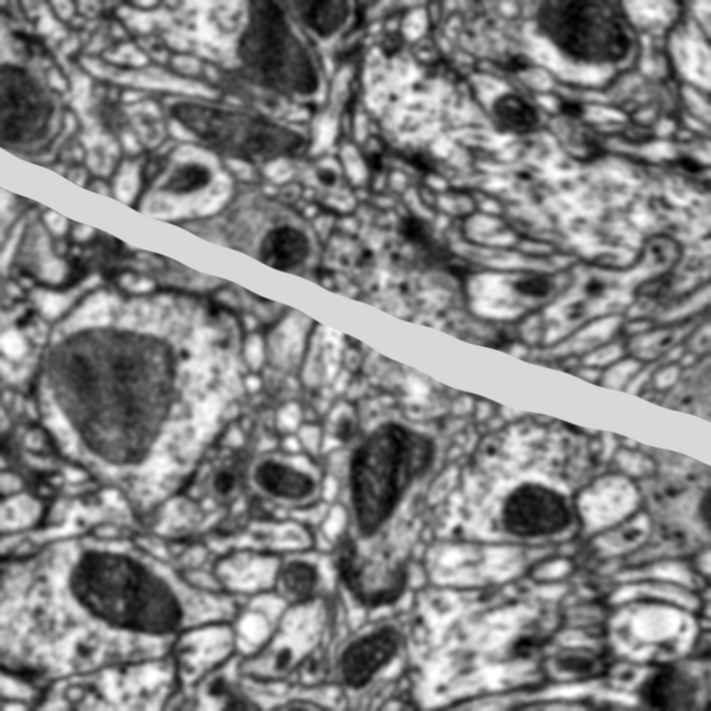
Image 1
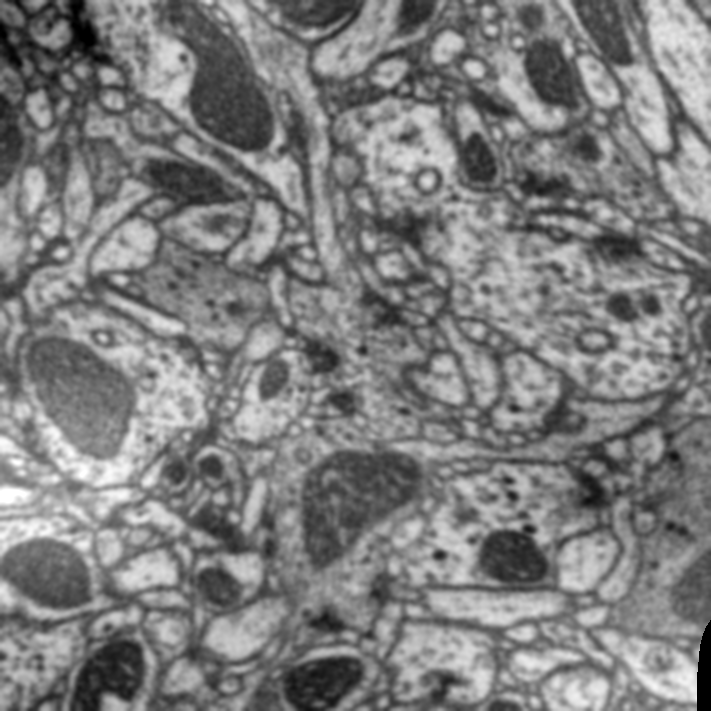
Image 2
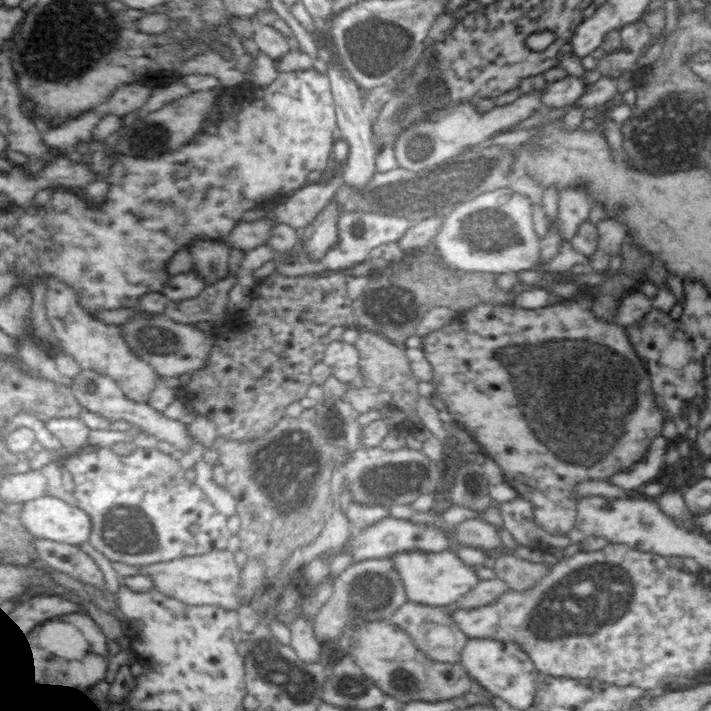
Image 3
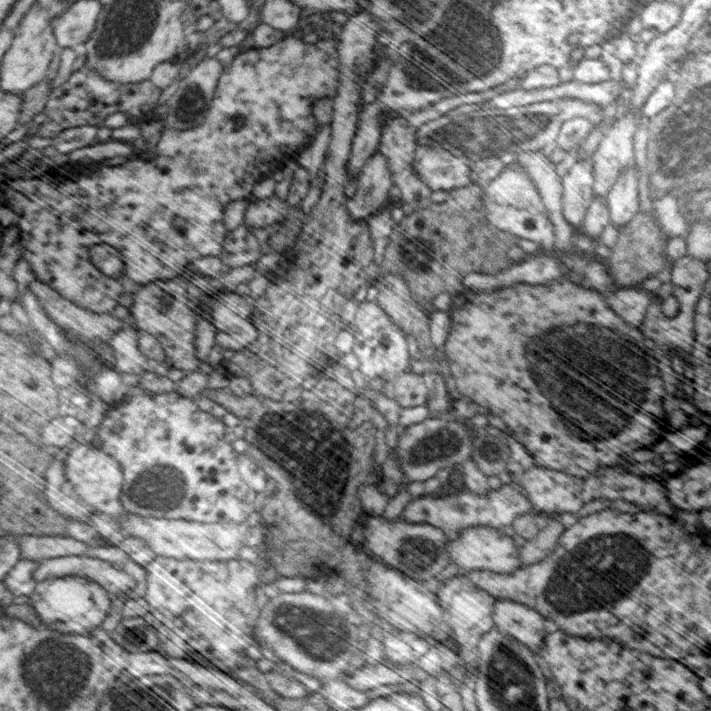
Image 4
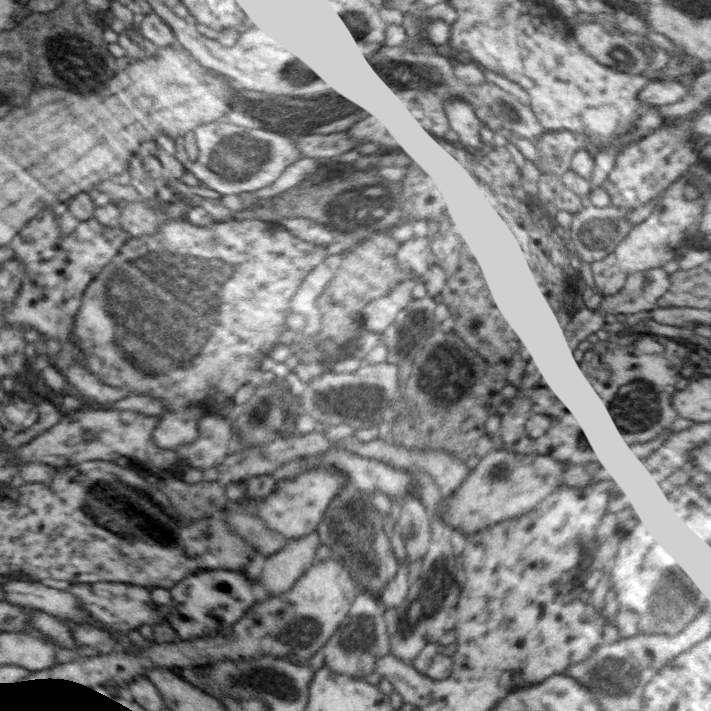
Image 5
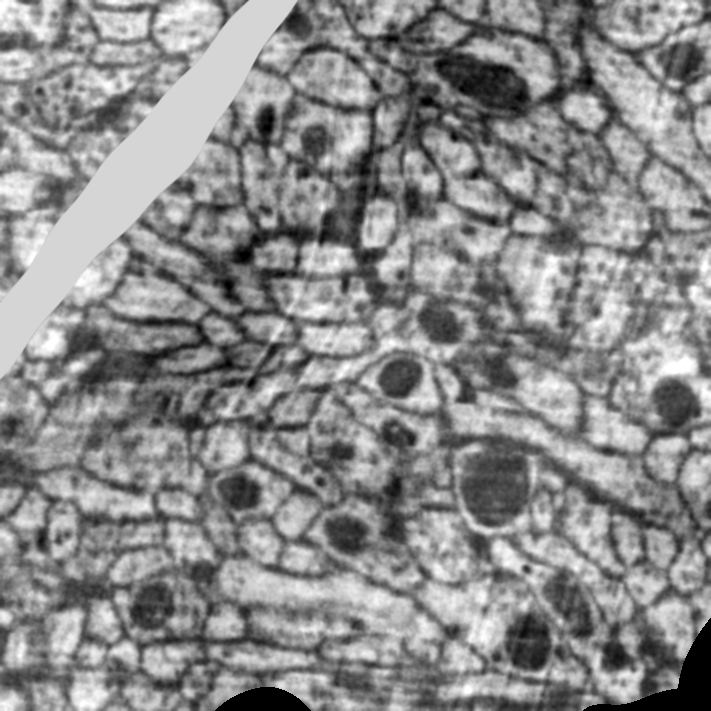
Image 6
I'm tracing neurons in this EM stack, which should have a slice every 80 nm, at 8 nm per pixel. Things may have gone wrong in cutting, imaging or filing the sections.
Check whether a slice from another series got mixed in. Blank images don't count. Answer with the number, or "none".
6

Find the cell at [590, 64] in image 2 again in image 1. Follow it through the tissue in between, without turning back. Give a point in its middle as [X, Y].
[653, 14]

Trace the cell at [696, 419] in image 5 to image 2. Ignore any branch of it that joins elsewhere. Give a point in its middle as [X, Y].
[582, 563]

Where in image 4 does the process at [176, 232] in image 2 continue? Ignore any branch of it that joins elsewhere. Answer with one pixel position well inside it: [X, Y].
[441, 172]

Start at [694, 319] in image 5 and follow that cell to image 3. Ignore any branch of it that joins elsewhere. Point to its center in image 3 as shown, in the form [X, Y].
[71, 433]

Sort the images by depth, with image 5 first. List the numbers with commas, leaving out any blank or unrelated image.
5, 3, 1, 4, 2

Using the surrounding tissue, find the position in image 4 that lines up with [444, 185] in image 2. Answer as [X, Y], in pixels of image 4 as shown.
[224, 122]

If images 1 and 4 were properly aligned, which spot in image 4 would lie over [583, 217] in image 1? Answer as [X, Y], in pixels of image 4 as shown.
[166, 231]

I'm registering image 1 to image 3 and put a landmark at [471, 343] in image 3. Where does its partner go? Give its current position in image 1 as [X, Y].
[201, 331]

